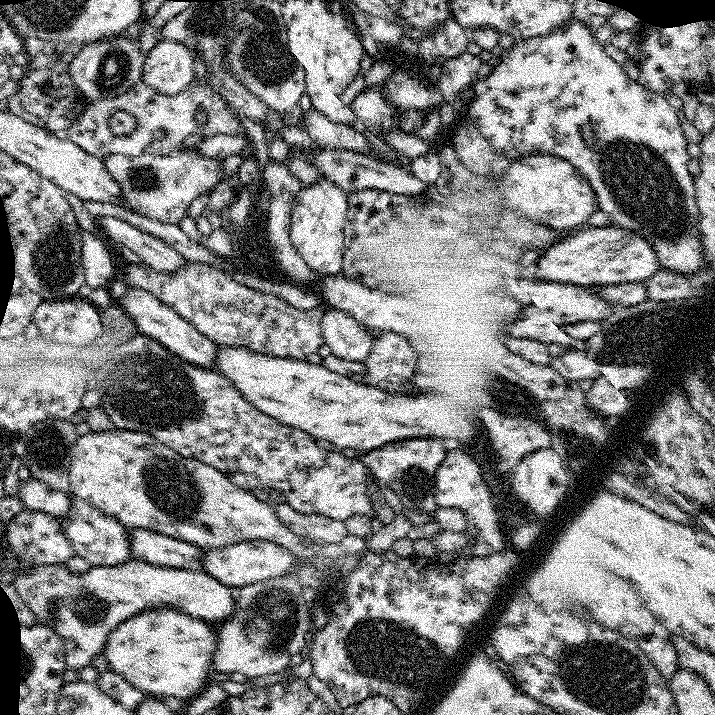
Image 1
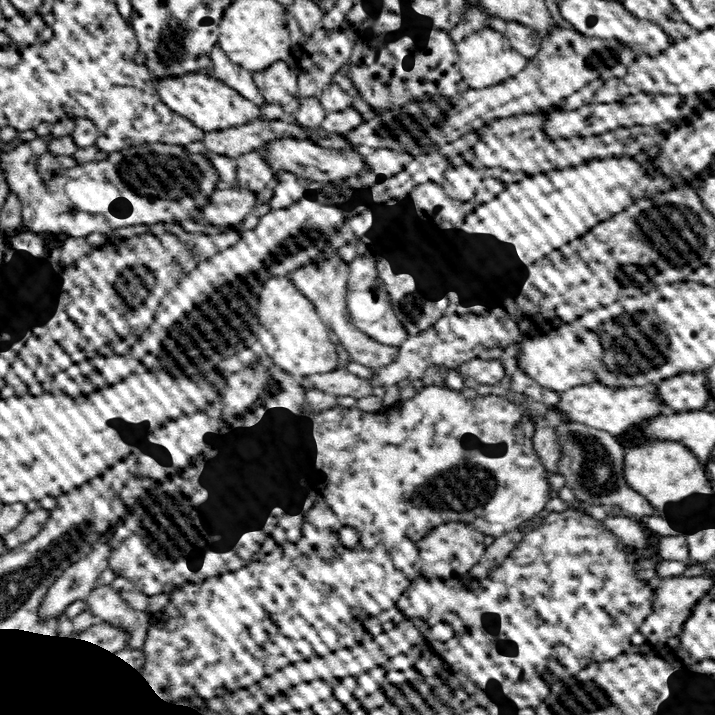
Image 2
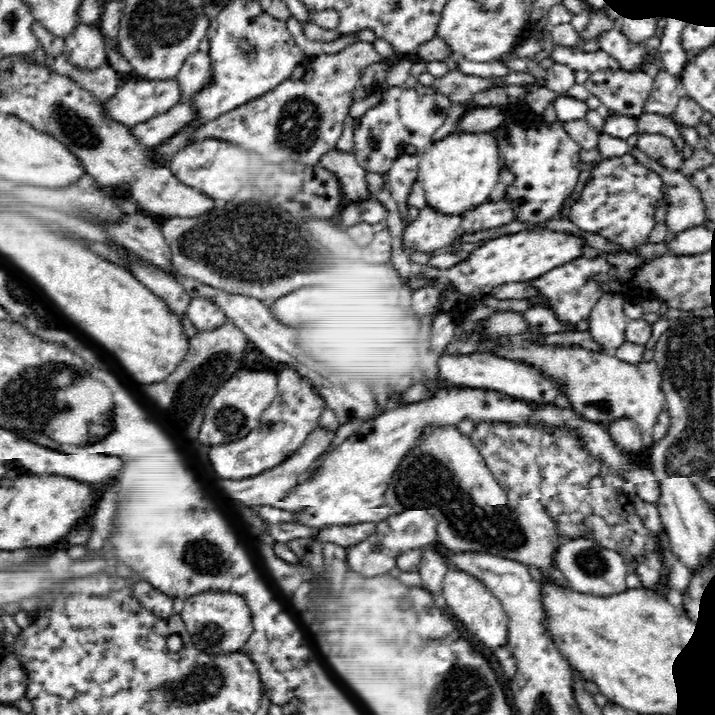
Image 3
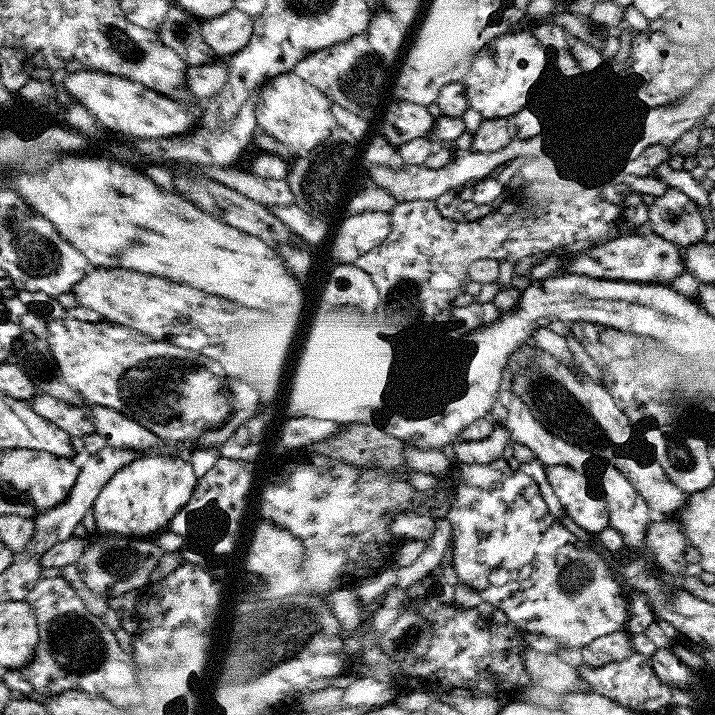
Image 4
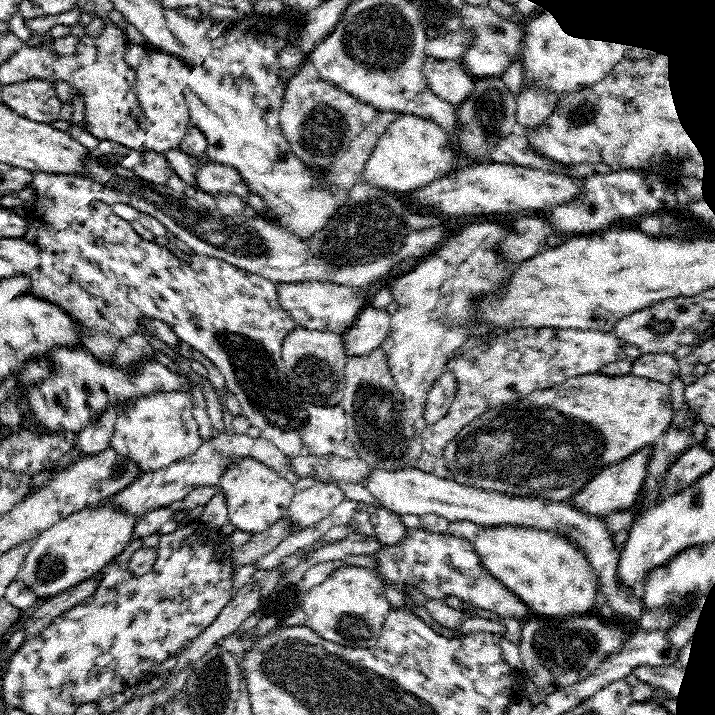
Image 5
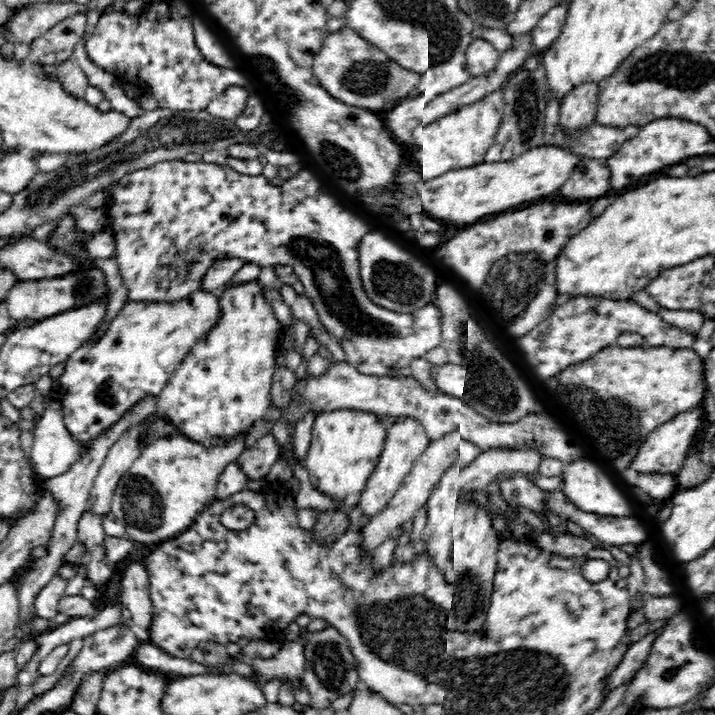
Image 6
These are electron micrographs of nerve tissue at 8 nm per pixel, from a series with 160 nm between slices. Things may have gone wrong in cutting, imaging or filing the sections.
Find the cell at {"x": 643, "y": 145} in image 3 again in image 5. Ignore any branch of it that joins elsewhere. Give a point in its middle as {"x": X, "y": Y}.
{"x": 97, "y": 73}

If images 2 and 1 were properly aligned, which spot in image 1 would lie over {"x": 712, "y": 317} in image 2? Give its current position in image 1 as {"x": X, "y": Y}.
{"x": 96, "y": 460}

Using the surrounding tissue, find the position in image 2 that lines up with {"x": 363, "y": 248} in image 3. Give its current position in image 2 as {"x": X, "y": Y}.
{"x": 328, "y": 109}

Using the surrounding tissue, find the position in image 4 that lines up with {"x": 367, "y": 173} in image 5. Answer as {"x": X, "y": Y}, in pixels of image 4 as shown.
{"x": 333, "y": 129}

